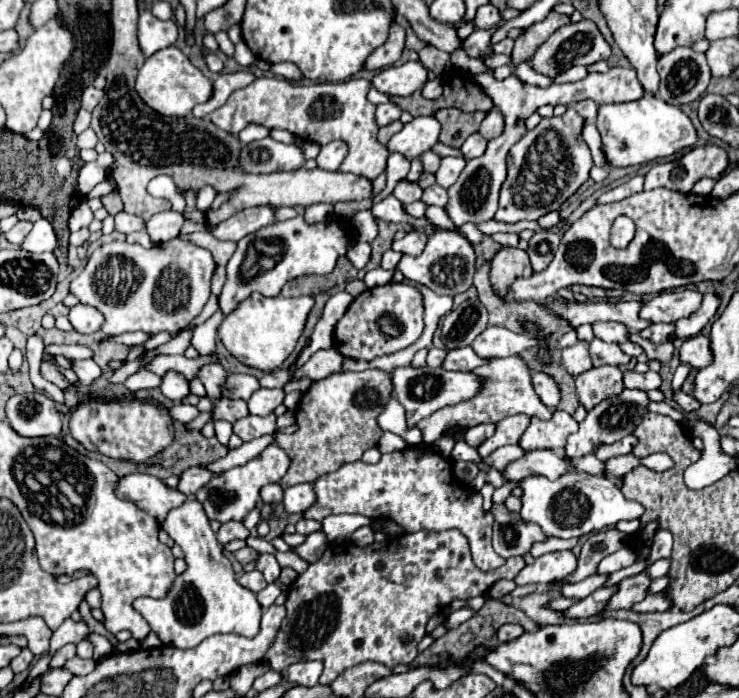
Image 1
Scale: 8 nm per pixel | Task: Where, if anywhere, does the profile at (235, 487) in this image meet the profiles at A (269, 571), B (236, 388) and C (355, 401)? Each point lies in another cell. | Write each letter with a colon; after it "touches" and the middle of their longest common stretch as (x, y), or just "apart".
A: apart
B: apart
C: touches (289, 458)

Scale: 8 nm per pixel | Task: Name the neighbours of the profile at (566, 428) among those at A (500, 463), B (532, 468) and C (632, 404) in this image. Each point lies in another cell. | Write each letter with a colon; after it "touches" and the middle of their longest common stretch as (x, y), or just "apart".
A: touches (521, 447)
B: touches (546, 448)
C: touches (569, 435)

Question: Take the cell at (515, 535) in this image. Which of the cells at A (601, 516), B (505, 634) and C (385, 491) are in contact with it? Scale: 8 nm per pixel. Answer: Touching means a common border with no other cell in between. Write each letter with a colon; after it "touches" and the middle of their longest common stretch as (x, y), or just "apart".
A: touches (535, 524)
B: apart
C: touches (492, 537)

